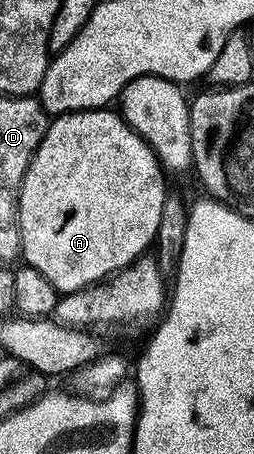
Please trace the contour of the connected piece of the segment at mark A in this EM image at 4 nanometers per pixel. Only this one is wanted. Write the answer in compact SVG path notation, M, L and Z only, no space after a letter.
M112 109L79 111L73 115L62 115L53 118L48 124L46 137L42 141L42 145L26 173L26 181L20 194L20 232L22 233L20 245L22 248L22 259L27 266L38 269L38 273L42 273L42 277L46 277L46 281L50 281L50 285L54 285L54 289L60 292L61 296L84 291L88 287L93 287L111 279L128 267L134 266L136 262L153 250L154 244L159 237L163 207L170 196L168 183L164 180L166 172L160 166L156 156L152 154L151 149L148 148L147 143L132 132L132 128L124 120L123 114L116 112L115 115L114 112L115 110Z

